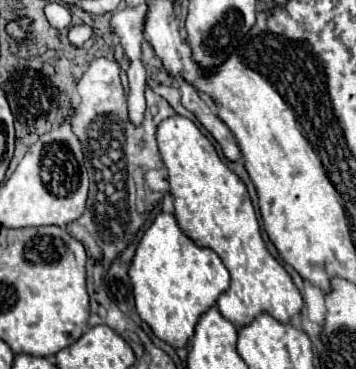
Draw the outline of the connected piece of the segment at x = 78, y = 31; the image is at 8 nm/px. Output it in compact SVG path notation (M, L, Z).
M80 24L80 26L72 26L68 30L68 40L74 44L74 46L82 46L88 38L94 36L94 30L92 26L86 26L86 24Z

